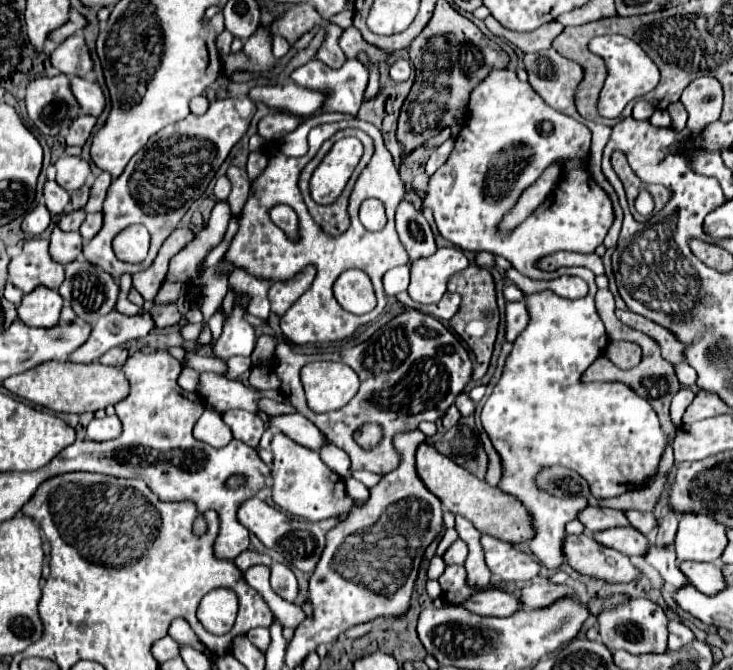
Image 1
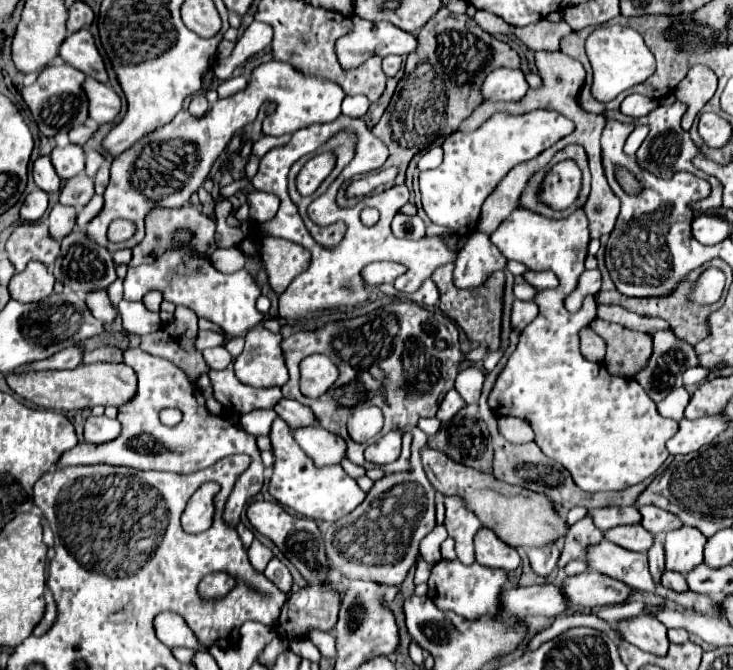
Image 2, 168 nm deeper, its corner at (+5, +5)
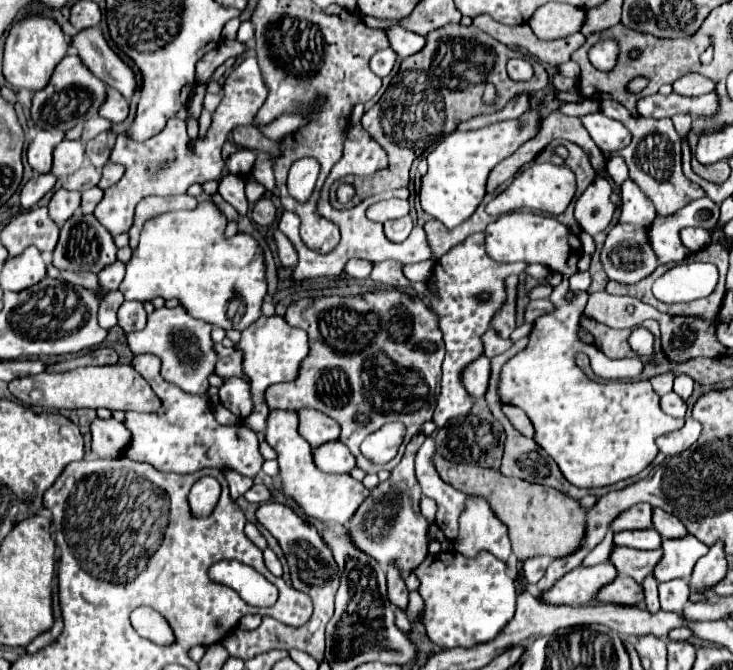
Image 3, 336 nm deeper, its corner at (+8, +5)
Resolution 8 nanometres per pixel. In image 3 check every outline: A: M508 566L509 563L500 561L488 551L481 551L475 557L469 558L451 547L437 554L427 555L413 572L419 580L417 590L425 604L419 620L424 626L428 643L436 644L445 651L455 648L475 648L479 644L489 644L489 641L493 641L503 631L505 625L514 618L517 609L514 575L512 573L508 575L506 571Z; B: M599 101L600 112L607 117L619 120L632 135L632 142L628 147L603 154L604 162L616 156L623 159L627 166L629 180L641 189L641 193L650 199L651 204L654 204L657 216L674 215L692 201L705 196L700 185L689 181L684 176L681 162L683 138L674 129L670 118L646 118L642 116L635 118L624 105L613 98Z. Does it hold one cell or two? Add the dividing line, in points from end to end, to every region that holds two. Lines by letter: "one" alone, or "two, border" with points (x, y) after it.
A: one
B: one

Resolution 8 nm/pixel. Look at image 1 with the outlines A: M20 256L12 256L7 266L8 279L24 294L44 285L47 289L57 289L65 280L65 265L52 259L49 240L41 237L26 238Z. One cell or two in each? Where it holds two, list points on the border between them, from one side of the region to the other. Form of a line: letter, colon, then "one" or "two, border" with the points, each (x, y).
A: one

